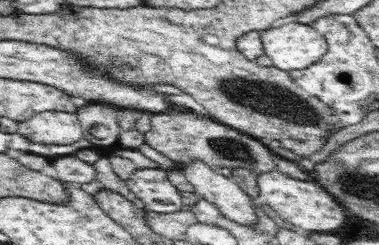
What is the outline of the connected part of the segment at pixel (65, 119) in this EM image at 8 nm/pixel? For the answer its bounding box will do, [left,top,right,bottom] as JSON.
[18,111,83,144]

